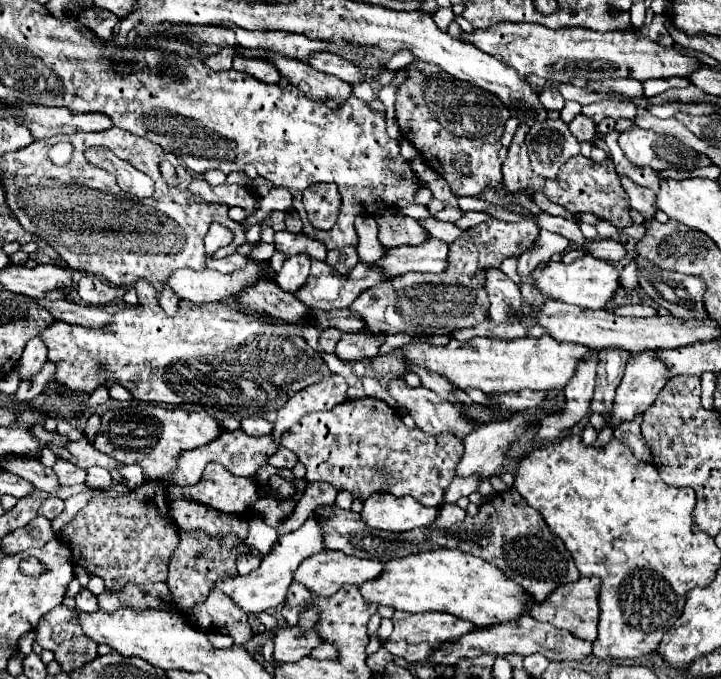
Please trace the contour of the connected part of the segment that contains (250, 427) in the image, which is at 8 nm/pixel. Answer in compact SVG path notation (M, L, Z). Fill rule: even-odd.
M247 417L243 421L243 431L247 435L255 435L255 437L261 437L261 435L271 435L273 433L273 423L263 419L263 417Z

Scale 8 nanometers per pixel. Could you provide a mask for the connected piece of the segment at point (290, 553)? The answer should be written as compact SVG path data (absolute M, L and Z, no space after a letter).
M311 515L297 531L281 535L273 543L271 553L261 557L261 565L257 569L253 569L245 577L237 575L233 579L225 579L223 583L217 583L215 587L221 589L225 595L229 595L235 601L235 605L239 605L247 615L249 613L261 613L261 611L267 611L267 609L275 609L277 605L285 603L287 589L293 581L293 573L299 567L299 563L325 549L323 537L321 537L321 523L323 523L323 519L319 515Z

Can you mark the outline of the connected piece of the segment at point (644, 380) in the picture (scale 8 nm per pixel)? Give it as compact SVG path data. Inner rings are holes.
M643 351L643 355L631 355L625 375L621 379L621 385L617 387L617 395L613 399L613 407L607 415L601 413L591 413L589 423L591 427L599 433L605 427L615 429L617 425L625 423L625 421L633 421L637 415L645 413L647 407L651 407L651 403L657 399L659 391L663 389L663 385L667 383L667 375L663 375L663 363L659 363L659 359L655 359L655 355L651 355L651 351Z

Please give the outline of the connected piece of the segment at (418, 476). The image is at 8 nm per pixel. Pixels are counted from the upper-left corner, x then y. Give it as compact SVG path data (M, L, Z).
M371 397L347 399L325 413L305 415L299 423L281 435L281 445L293 451L307 467L307 481L323 481L335 489L347 489L355 497L367 499L371 493L393 493L395 497L411 495L421 505L437 507L443 503L445 489L457 475L457 463L463 457L463 443L455 435L423 435L419 429L407 429L397 411L387 403Z

